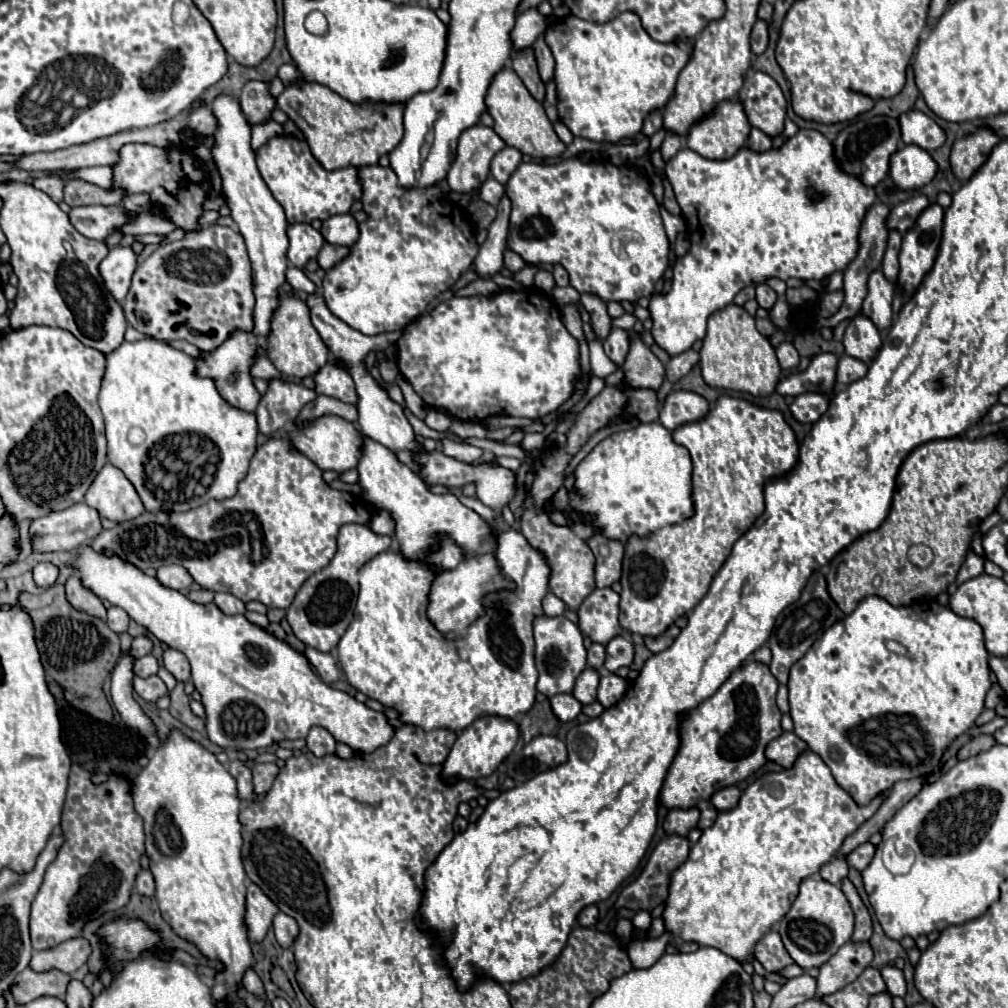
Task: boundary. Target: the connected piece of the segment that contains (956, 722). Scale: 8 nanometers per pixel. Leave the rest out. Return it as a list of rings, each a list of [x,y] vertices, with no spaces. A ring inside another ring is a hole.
[[[872,595],[872,597],[866,597],[864,601],[860,601],[858,607],[850,615],[846,615],[842,621],[838,621],[836,625],[832,625],[820,639],[816,639],[812,643],[812,649],[808,649],[808,653],[800,661],[796,661],[792,665],[790,679],[788,679],[788,701],[790,701],[790,717],[792,717],[792,721],[796,721],[794,723],[794,733],[800,739],[804,739],[808,743],[808,747],[816,755],[822,757],[822,761],[830,767],[836,783],[858,805],[868,805],[874,797],[888,793],[896,781],[926,777],[928,773],[932,773],[940,765],[940,759],[944,755],[944,749],[948,749],[948,745],[958,735],[966,733],[974,725],[976,717],[982,713],[986,691],[990,689],[990,685],[992,685],[992,681],[990,681],[990,671],[988,671],[988,651],[984,647],[982,627],[976,621],[956,615],[952,609],[942,607],[936,601],[924,601],[924,603],[910,605],[910,607],[892,607],[888,601]],[[890,639],[906,645],[908,657],[892,653],[886,647],[886,641],[890,641]]]

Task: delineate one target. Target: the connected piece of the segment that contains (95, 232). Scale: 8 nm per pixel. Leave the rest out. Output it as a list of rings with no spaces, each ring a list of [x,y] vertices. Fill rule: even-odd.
[[[90,205],[90,207],[72,207],[68,213],[70,223],[78,233],[88,239],[102,241],[104,237],[112,235],[116,227],[130,223],[130,217],[122,205],[104,207],[104,205]]]

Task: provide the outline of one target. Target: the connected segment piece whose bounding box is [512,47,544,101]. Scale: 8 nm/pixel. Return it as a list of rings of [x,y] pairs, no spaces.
[[[522,49],[516,51],[512,57],[512,69],[518,73],[518,77],[522,79],[522,83],[526,85],[526,89],[532,93],[534,99],[542,101],[544,99],[544,83],[538,77],[538,69],[536,69],[536,57],[534,57],[534,49]]]

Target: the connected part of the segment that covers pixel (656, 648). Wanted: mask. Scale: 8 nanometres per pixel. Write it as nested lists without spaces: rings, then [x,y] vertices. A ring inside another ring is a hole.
[[[672,627],[672,629],[668,629],[666,633],[662,633],[662,635],[654,637],[654,639],[652,639],[652,637],[646,637],[644,643],[646,643],[646,647],[648,647],[652,653],[660,653],[660,651],[664,651],[664,649],[668,649],[668,647],[672,645],[676,631],[678,631],[678,629]]]

